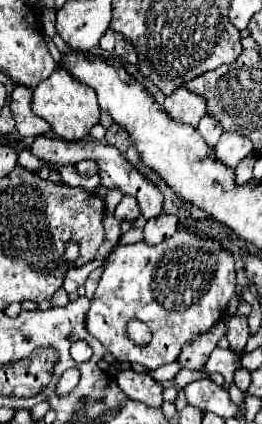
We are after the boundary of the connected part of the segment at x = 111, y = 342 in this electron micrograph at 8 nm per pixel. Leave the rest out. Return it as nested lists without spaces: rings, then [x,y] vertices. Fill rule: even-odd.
[[[179,228],[169,240],[157,246],[147,246],[145,242],[117,244],[105,260],[103,276],[85,316],[85,328],[119,362],[157,370],[163,364],[175,362],[187,342],[209,332],[225,316],[235,288],[235,260],[231,252],[193,236],[189,230]],[[131,318],[143,320],[153,332],[145,348],[137,348],[127,338],[125,330]]]

